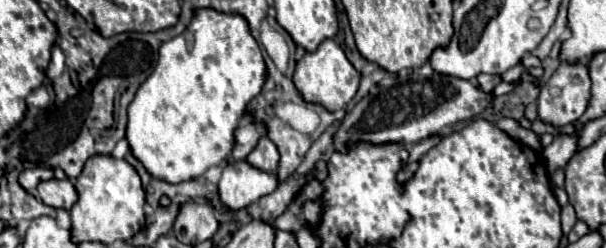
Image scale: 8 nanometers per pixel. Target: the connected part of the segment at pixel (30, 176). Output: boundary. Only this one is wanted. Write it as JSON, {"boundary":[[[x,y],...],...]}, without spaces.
{"boundary":[[[37,167],[37,169],[27,169],[19,175],[19,185],[33,193],[35,187],[41,183],[41,181],[47,181],[47,179],[53,179],[53,171],[51,169],[43,169],[43,167]]]}

